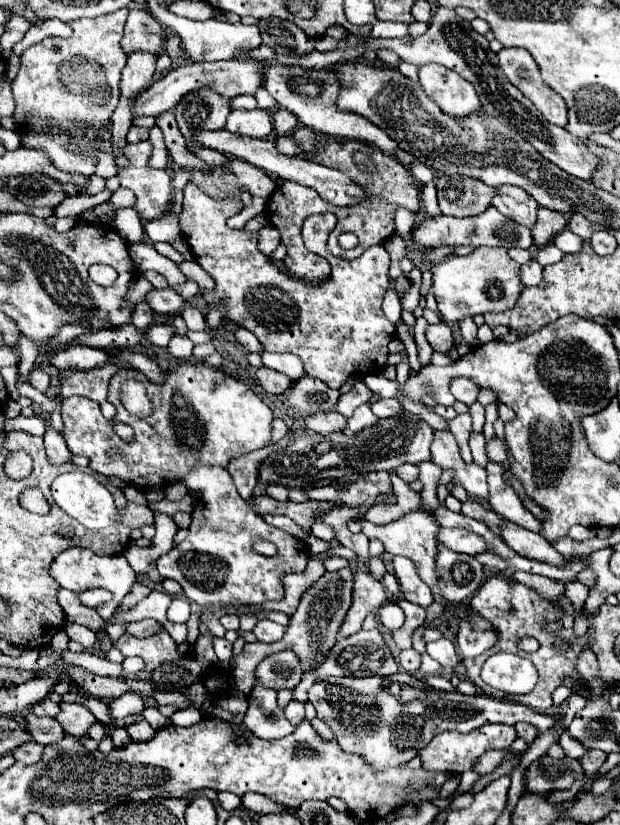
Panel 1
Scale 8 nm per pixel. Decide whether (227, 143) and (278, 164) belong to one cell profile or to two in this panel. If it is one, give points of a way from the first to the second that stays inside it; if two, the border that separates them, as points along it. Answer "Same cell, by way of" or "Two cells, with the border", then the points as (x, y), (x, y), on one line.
Same cell, by way of (252, 156)

